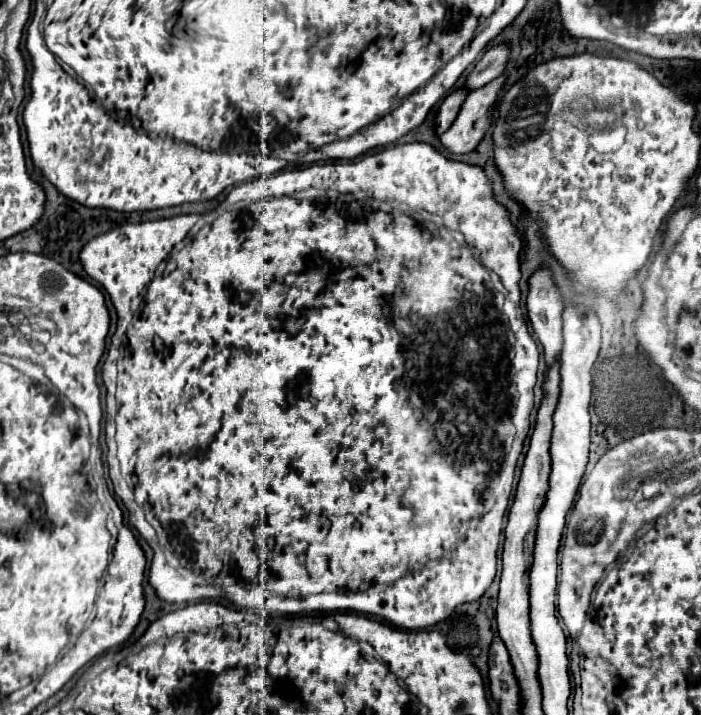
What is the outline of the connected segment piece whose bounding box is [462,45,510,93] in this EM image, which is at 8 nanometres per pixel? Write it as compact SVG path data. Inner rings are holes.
M498 45L498 47L488 49L482 55L482 59L476 63L476 67L472 69L472 73L466 77L462 89L466 89L468 93L472 93L478 87L484 87L486 83L490 83L496 77L500 77L504 73L504 69L506 69L508 55L510 55L510 49L506 45Z

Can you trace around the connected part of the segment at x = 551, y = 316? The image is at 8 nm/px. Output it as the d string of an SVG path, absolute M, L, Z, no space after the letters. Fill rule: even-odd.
M538 269L530 277L528 317L538 341L544 347L546 371L562 353L562 299L548 269Z

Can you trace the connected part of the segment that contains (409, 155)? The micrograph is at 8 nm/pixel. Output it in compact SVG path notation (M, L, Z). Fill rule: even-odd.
M426 143L396 145L396 147L388 147L384 151L366 155L364 159L358 159L358 161L352 161L352 163L313 164L308 169L284 171L280 175L272 177L272 179L266 179L266 181L260 181L258 179L258 181L250 181L250 183L237 185L221 203L220 207L222 208L218 208L218 211L226 211L226 213L222 213L212 223L204 225L194 235L194 239L190 239L176 255L172 255L166 261L164 267L158 267L158 265L168 257L168 253L172 251L174 245L178 245L180 241L184 241L184 237L190 233L190 229L198 221L198 215L178 215L170 218L162 218L160 221L148 221L148 223L121 224L108 231L108 233L104 233L104 235L94 237L82 249L82 253L80 253L80 261L82 261L84 271L110 293L112 303L114 303L114 307L118 311L118 329L116 329L116 333L112 337L112 347L110 347L108 359L106 359L106 363L102 367L102 381L104 381L106 391L108 391L106 393L108 469L110 469L110 479L112 479L115 494L130 509L130 523L138 529L138 533L142 535L142 539L153 549L154 556L152 569L150 569L150 585L156 589L158 597L164 599L164 601L168 601L168 603L188 603L188 601L198 601L198 599L222 599L222 597L226 597L226 599L230 599L232 603L238 605L238 599L240 599L238 593L240 593L240 589L244 589L244 593L246 593L246 601L244 603L246 605L238 605L238 607L264 607L264 609L268 609L268 613L276 613L276 611L278 613L302 613L302 611L324 611L324 609L326 611L356 611L356 613L364 613L364 615L378 615L378 617L394 623L396 627L410 629L410 631L418 631L418 629L436 625L438 621L446 619L458 605L480 599L482 593L488 589L488 585L492 583L492 579L496 575L497 551L503 531L502 519L504 519L504 513L508 509L508 497L510 497L510 493L504 493L504 491L510 491L512 477L514 477L519 458L518 455L522 451L523 443L529 431L530 411L534 407L534 393L532 393L532 389L536 385L536 371L538 371L538 357L540 357L540 353L538 353L538 345L534 343L532 335L529 334L528 326L523 318L523 312L520 309L521 291L518 289L520 263L518 263L518 255L520 255L520 249L522 249L522 241L516 235L516 227L508 219L508 211L500 203L496 203L494 193L492 193L492 189L488 185L488 177L486 177L486 173L480 167L446 159L442 153L438 153L434 147L430 147ZM309 188L315 188L321 191L332 189L340 191L340 193L320 193L320 191L306 193L304 190ZM460 243L470 243L472 247L476 247L479 252L480 261L474 259L472 247L460 247ZM140 293L142 293L142 299L138 301L138 309L134 309L134 319L132 319L132 307L130 305L132 305L132 299L138 297ZM406 327L414 327L414 335L406 335L406 332L404 332L406 331ZM410 343L418 343L418 351L422 351L422 361L424 363L430 363L430 359L434 363L430 363L430 365L410 365L410 359L406 359L406 347L410 347ZM144 513L146 513L146 519L158 529L160 541L156 537L154 527L144 519Z

